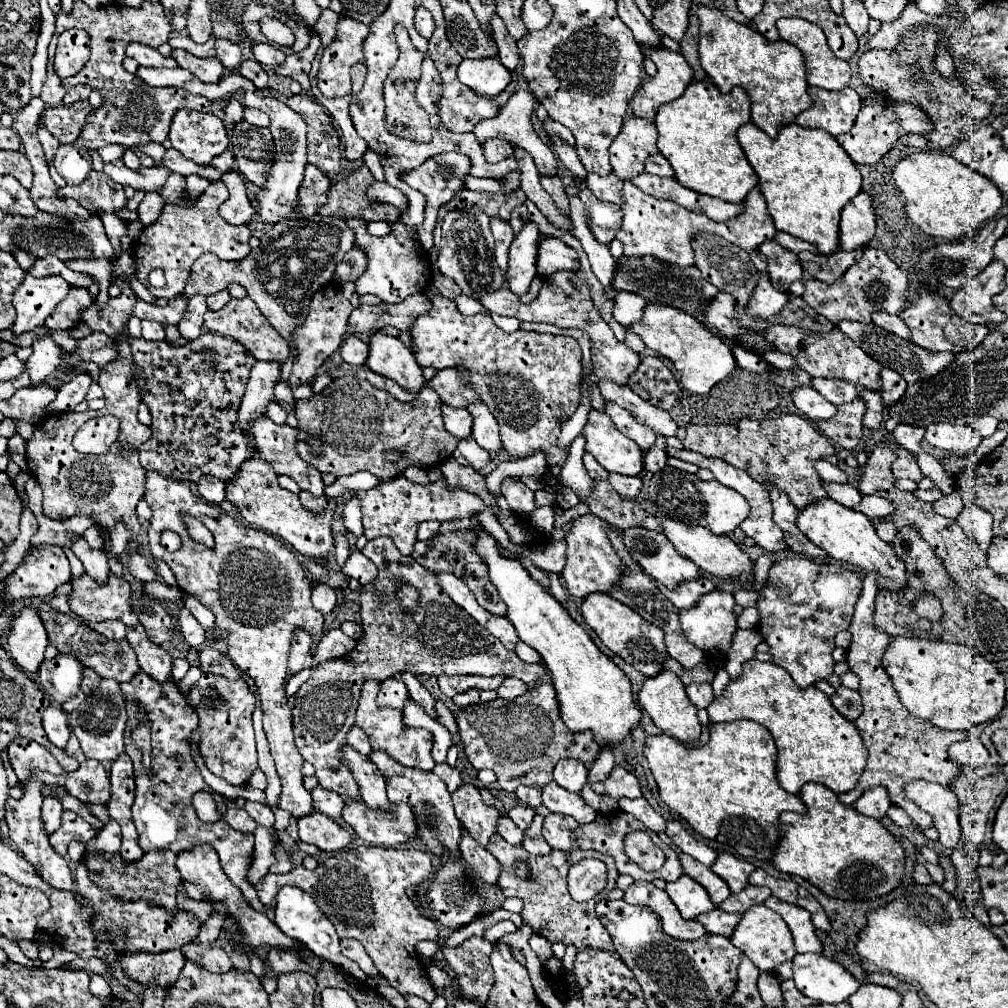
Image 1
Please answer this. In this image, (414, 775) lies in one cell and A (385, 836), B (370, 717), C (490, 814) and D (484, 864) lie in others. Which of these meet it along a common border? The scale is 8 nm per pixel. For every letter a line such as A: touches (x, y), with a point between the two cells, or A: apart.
A: touches (412, 813)
B: touches (399, 763)
C: touches (455, 813)
D: touches (459, 847)

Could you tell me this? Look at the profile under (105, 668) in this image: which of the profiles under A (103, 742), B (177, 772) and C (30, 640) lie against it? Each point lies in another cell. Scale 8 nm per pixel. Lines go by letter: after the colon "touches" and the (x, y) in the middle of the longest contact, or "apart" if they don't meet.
A: touches (112, 678)
B: touches (132, 678)
C: touches (43, 626)

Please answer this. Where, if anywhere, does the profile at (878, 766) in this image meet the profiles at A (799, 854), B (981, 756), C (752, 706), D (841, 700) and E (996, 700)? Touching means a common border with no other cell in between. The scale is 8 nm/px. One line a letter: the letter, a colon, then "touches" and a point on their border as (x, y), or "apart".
A: touches (844, 802)
B: touches (951, 756)
C: touches (866, 760)
D: touches (861, 702)
E: touches (901, 701)

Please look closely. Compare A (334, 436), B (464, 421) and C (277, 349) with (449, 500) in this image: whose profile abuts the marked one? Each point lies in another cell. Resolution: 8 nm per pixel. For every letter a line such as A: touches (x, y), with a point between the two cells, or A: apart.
A: touches (391, 478)
B: apart
C: apart

